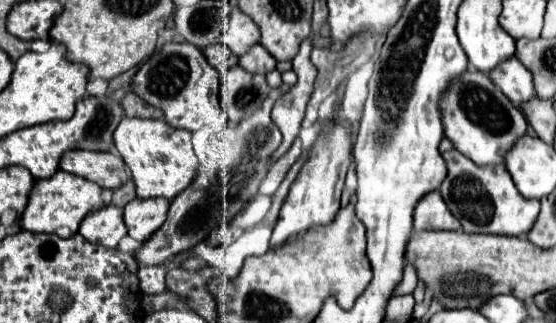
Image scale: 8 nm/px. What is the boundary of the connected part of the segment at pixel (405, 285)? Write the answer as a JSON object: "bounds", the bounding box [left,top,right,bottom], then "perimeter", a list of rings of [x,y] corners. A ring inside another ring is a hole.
{"bounds":[395,266,419,296],"perimeter":[[[405,266],[405,274],[403,274],[403,280],[401,280],[401,286],[399,286],[399,290],[395,294],[397,296],[411,294],[415,290],[417,282],[419,282],[419,278],[417,278],[417,272],[415,272],[415,266]]]}

